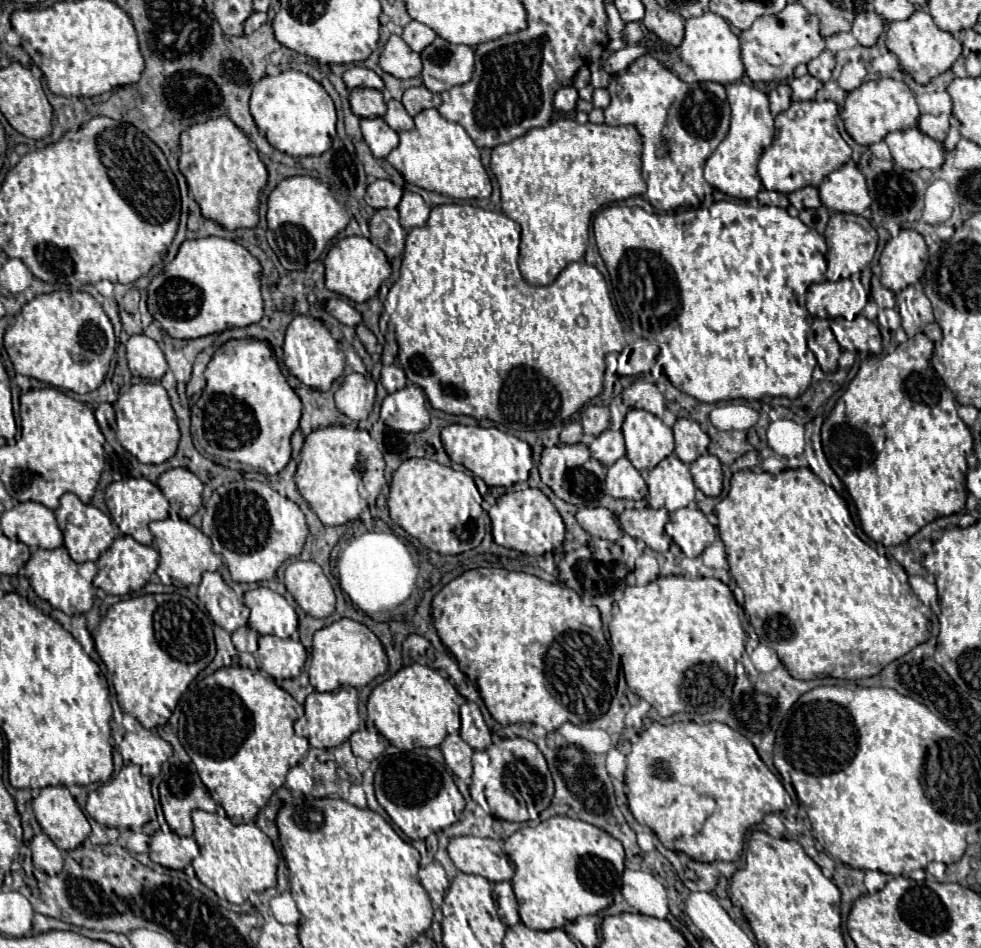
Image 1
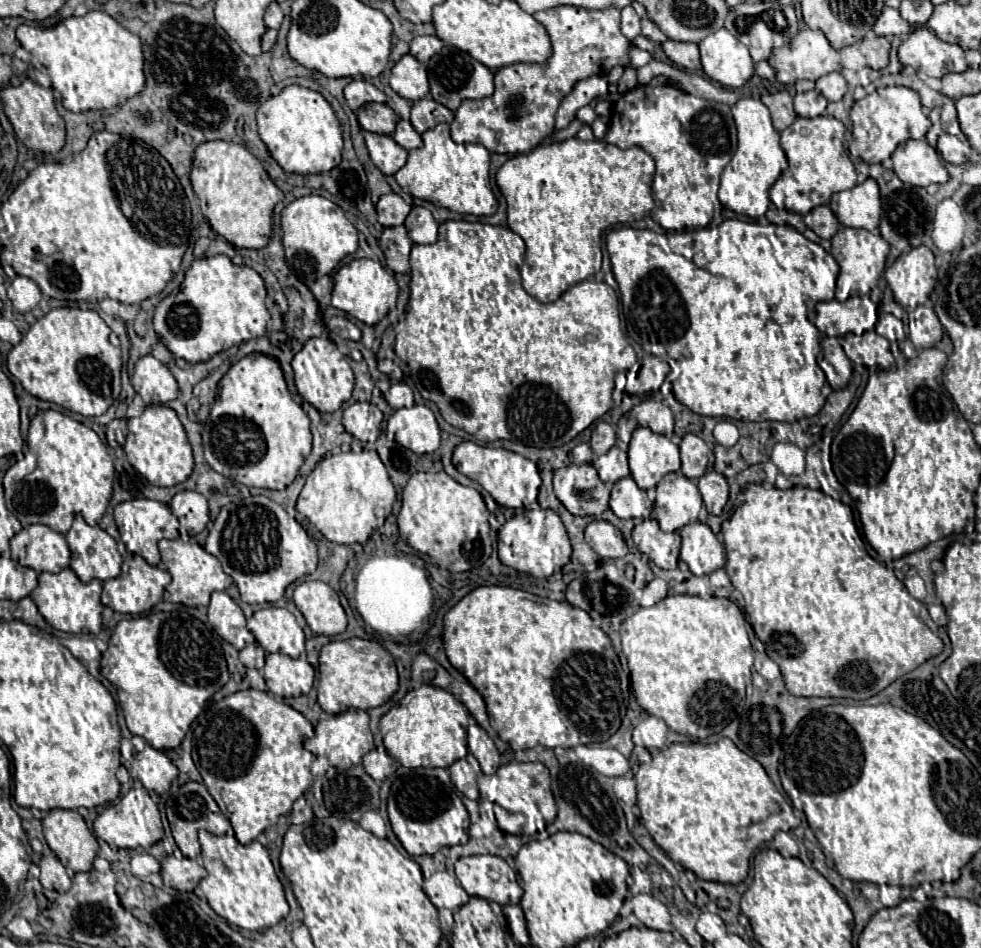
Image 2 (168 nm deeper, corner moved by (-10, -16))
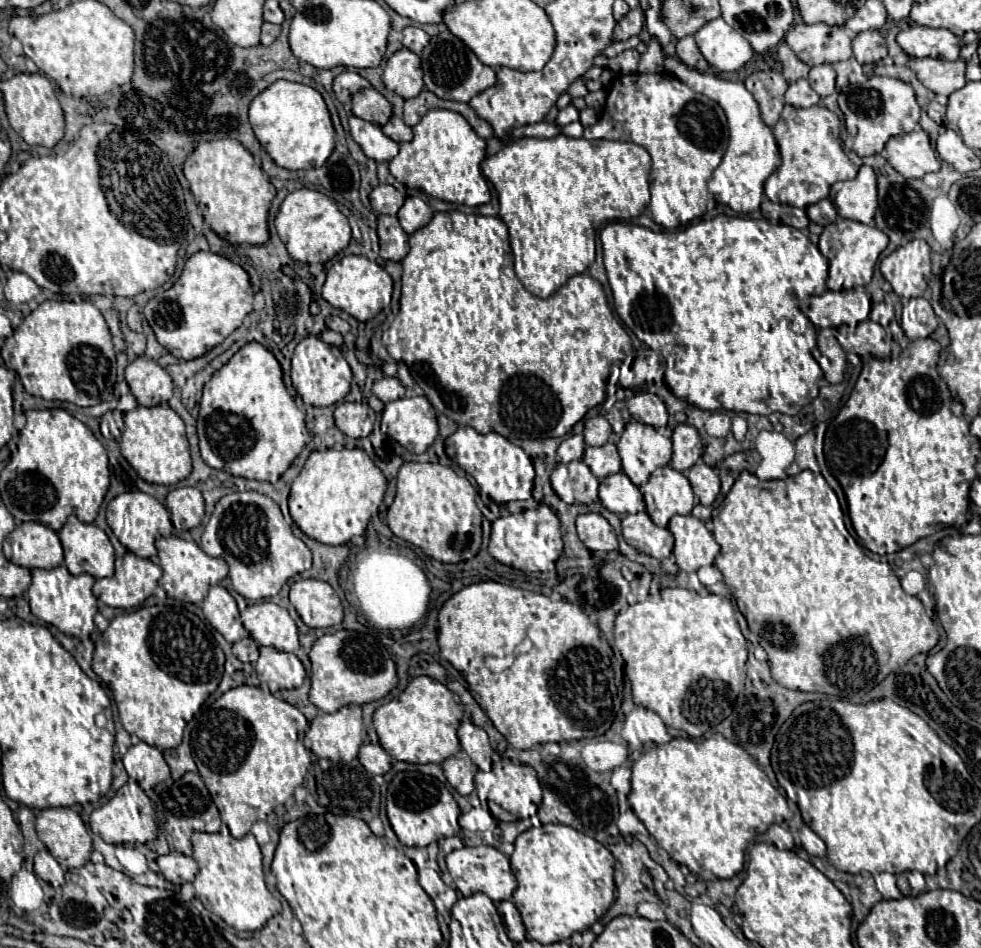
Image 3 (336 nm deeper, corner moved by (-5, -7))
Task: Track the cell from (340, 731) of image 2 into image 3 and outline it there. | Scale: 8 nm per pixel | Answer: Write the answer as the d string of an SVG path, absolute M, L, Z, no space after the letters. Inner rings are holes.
M347 705L337 713L317 715L305 733L305 747L317 757L347 763L357 757L365 739L367 731L361 719L361 707Z

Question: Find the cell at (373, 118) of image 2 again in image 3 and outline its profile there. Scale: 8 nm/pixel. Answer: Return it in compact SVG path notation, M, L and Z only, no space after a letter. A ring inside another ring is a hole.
M373 87L361 89L353 95L353 113L383 127L391 117L391 103Z

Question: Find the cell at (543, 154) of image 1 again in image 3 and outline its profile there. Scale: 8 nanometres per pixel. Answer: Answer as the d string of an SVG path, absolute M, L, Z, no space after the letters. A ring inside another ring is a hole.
M555 135L551 139L517 139L509 145L505 145L495 155L487 157L481 163L481 173L493 183L493 187L497 191L499 217L505 221L505 225L509 229L511 249L515 255L515 273L521 279L521 283L525 285L525 289L537 297L551 297L559 287L563 287L567 283L569 277L583 273L595 261L595 233L609 221L625 221L625 219L639 217L643 213L643 209L649 205L649 171L651 171L651 157L649 157L647 149L643 149L641 145L623 143L623 141L607 141L607 139L599 139L599 141L587 141L583 137L571 139L565 135Z

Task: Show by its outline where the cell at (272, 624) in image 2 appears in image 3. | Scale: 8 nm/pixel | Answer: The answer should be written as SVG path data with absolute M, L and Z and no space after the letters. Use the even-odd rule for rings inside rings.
M271 601L249 605L241 613L241 621L257 645L275 647L277 651L285 653L295 653L299 649L295 621L289 617L287 609Z

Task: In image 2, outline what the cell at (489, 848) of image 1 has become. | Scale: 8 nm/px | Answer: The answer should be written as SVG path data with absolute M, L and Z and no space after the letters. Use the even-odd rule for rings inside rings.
M466 856L456 862L456 876L470 896L480 896L500 906L518 904L522 898L516 872L500 856Z

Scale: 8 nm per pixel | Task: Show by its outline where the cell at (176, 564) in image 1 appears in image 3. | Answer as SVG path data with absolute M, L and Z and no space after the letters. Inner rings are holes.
M161 537L155 543L159 557L159 567L163 569L161 587L167 591L169 597L187 601L187 603L199 603L207 595L211 585L221 583L227 577L227 563L225 559L215 559L203 553L203 549L195 541L185 541L179 537Z

